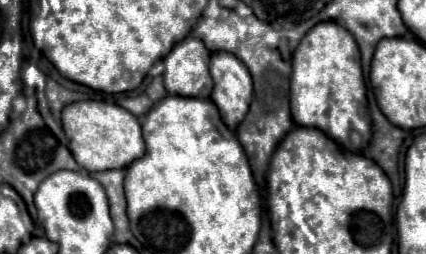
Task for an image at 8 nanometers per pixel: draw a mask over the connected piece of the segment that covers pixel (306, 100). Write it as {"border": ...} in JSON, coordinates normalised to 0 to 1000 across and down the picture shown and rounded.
{"border":[[[749,87],[702,165],[688,213],[683,457],[702,496],[749,504],[796,575],[843,598],[871,535],[847,220],[833,150],[791,87]]]}

